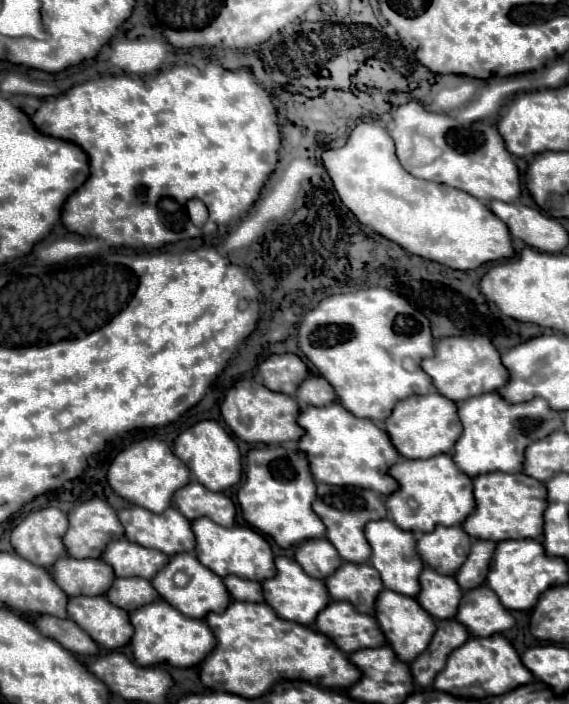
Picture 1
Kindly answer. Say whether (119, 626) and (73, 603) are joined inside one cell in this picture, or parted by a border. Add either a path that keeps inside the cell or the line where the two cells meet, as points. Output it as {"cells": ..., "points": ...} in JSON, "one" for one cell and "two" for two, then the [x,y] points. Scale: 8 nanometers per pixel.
{"cells":"one","points":[[89,626]]}

